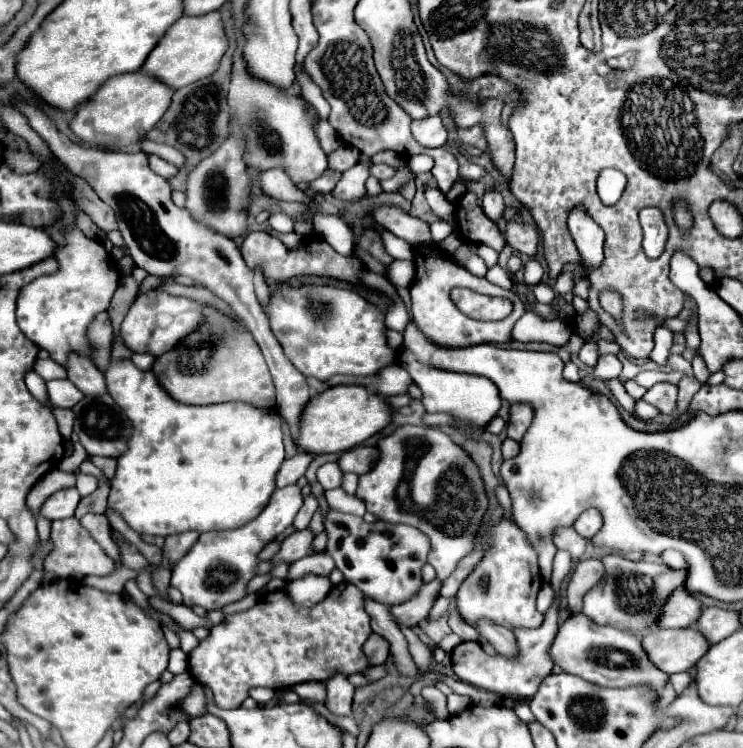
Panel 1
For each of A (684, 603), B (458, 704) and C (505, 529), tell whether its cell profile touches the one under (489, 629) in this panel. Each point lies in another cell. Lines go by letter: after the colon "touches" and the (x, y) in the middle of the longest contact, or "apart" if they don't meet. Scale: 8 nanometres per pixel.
A: apart
B: apart
C: touches (494, 622)

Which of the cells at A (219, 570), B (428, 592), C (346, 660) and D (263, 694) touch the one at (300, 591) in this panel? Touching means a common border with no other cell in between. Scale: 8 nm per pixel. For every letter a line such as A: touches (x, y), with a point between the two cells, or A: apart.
A: apart
B: apart
C: touches (309, 606)
D: apart

